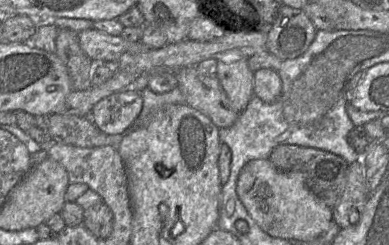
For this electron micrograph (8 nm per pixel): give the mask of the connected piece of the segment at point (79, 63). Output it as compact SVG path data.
M62 28L56 37L56 55L66 66L73 91L85 91L92 86L95 62L90 60L79 45L78 33Z

